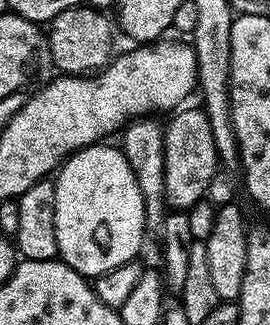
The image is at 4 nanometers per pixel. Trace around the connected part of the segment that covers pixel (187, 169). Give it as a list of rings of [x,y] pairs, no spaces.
[[[199,106],[187,107],[177,110],[173,119],[163,124],[164,201],[169,208],[183,212],[207,196],[210,177],[218,170],[210,121]]]

